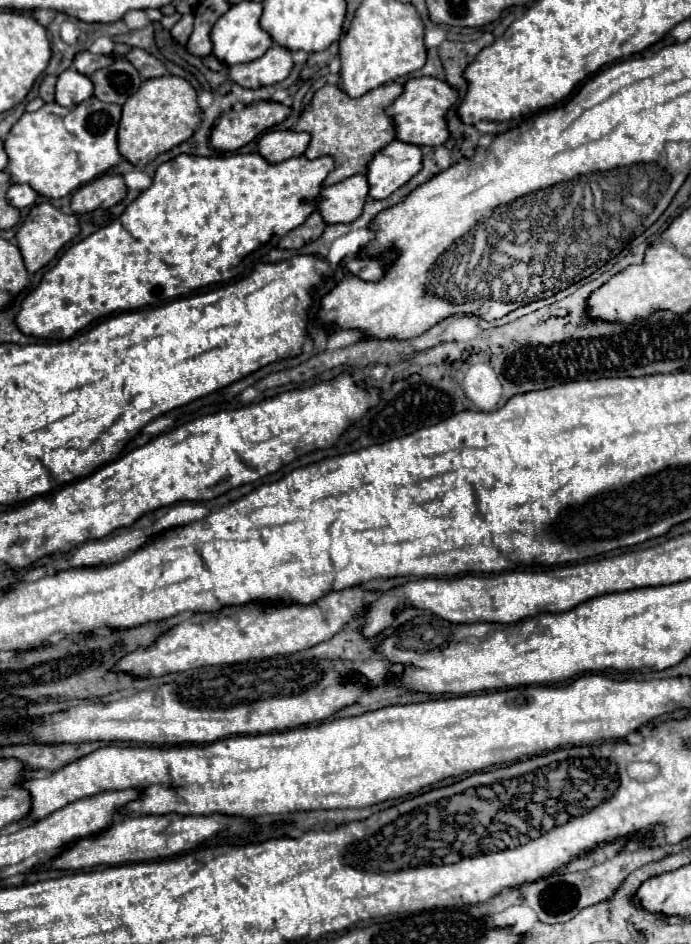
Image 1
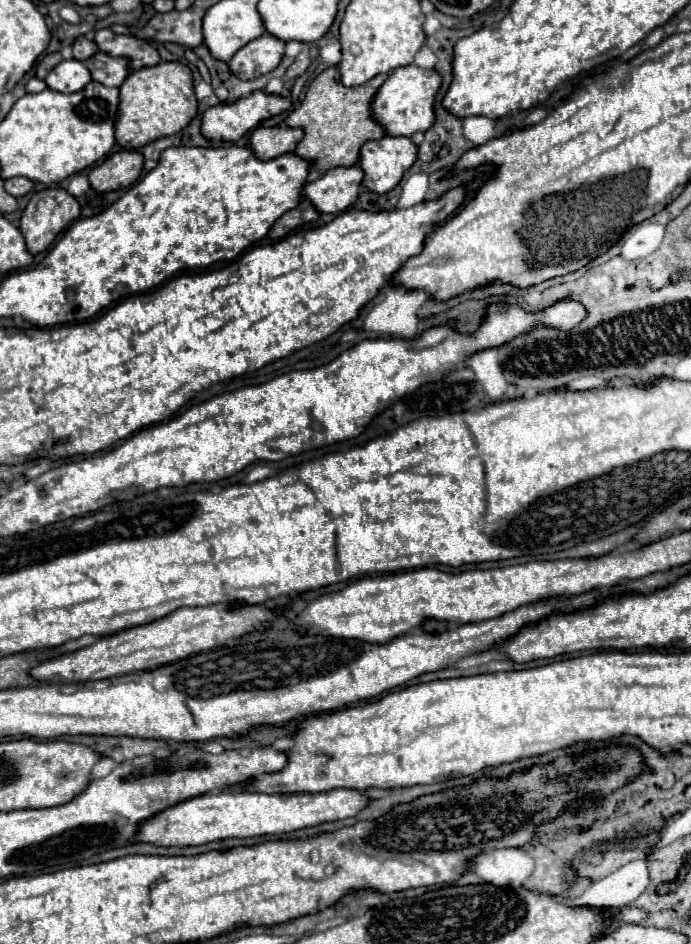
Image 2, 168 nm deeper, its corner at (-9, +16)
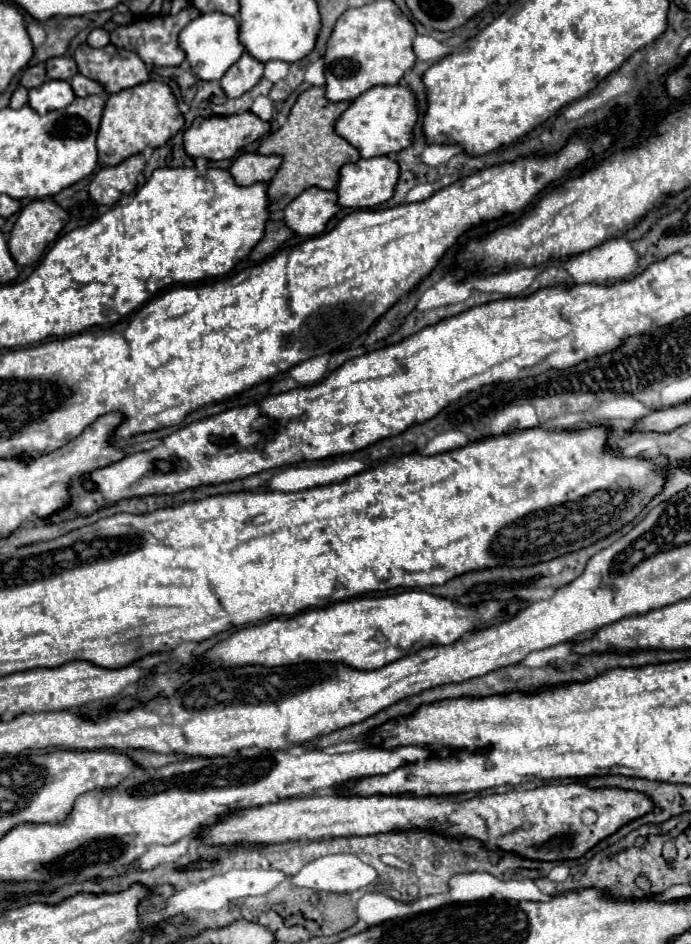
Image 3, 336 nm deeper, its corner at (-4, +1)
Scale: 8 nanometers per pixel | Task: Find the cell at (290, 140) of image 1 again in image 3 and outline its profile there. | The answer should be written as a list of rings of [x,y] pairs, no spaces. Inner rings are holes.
[[[244,153],[240,155],[232,167],[230,175],[234,177],[236,185],[254,185],[254,183],[268,183],[272,175],[278,171],[282,157],[278,155],[258,155],[258,153]]]

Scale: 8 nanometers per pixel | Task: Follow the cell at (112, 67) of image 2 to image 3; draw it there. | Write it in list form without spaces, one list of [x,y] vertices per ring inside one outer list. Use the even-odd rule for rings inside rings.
[[[74,75],[72,77],[72,81],[70,81],[70,85],[72,85],[72,91],[74,91],[74,95],[76,97],[86,97],[86,95],[106,95],[106,91],[96,83],[96,81],[92,81],[92,79],[88,79],[88,77],[84,77],[84,75]]]

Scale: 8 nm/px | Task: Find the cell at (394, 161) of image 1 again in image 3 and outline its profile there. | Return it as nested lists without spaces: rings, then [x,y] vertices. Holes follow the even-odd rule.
[[[372,157],[372,159],[358,159],[356,163],[346,163],[340,169],[336,185],[338,205],[350,209],[372,209],[392,197],[396,181],[398,181],[398,163],[390,157]]]

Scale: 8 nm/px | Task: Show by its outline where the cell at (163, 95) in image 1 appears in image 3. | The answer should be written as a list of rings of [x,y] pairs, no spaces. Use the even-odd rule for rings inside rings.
[[[148,81],[120,93],[108,95],[98,129],[96,149],[104,165],[118,165],[130,155],[142,153],[146,147],[160,147],[184,127],[184,117],[178,111],[172,89],[160,81]]]

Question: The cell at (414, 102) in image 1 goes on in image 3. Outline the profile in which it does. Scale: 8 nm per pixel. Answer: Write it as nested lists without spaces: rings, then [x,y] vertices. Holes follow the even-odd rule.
[[[378,85],[362,93],[350,103],[350,107],[336,119],[334,131],[358,149],[360,157],[378,157],[398,153],[412,141],[412,127],[418,119],[416,99],[412,91],[402,85]]]

